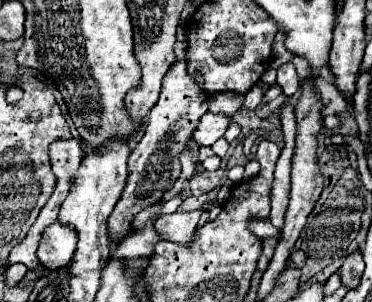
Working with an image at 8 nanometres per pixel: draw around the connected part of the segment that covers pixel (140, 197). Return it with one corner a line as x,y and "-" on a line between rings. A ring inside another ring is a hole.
178,59
172,65
172,69
168,69
168,73
164,75
160,99
146,119
142,139
138,141
136,149
130,153
128,181
126,181
124,193
108,219
112,243
120,241
128,233
130,223
136,213
140,213
144,207
160,201
164,191
170,187
172,181
168,177
168,169
172,165
172,159
180,157
180,153
186,149
188,141
192,139
192,133
194,133
200,117
208,111
208,93
204,93
204,89
200,89
198,79
200,79
200,73
188,73
186,59

